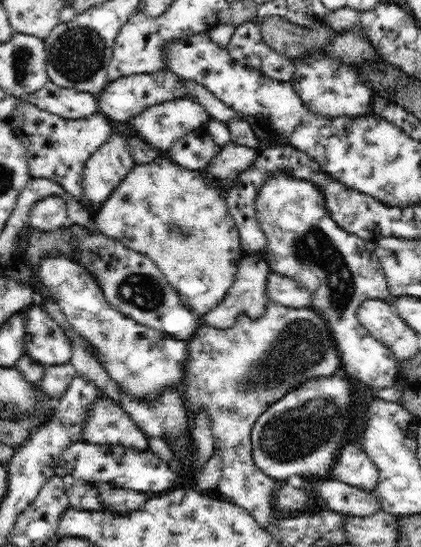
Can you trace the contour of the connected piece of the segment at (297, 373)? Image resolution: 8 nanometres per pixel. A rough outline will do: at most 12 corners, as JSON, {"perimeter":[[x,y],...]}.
{"perimeter":[[270,303],[187,341],[184,397],[204,409],[216,492],[266,530],[278,488],[252,426],[342,367],[326,320]]}

